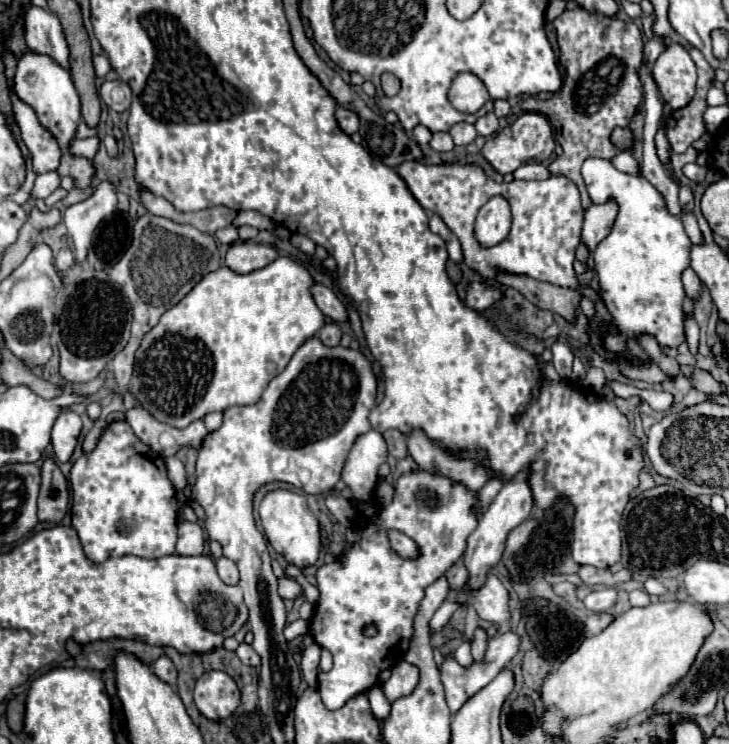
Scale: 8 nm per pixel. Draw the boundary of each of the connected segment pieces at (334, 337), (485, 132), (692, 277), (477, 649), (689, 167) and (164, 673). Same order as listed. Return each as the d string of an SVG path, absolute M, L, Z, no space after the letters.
M333 322L325 324L321 330L319 330L319 340L325 344L325 346L337 346L339 340L341 340L341 328Z
M493 112L481 116L481 118L475 122L475 128L477 128L477 132L479 132L481 136L491 136L491 134L495 134L495 130L499 128L497 116L495 116Z
M687 268L687 270L683 272L683 286L685 286L685 294L687 294L691 300L697 300L697 298L701 296L703 284L701 284L699 276L697 276L691 268Z
M477 630L475 638L471 642L475 662L481 662L481 658L485 658L485 646L487 646L487 634L485 634L485 630Z
M685 164L683 166L683 174L689 178L689 180L693 180L693 182L701 182L703 178L705 178L705 168L701 168L699 164Z
M161 656L153 666L151 666L151 672L157 674L159 680L175 686L177 684L177 670L173 666L173 662L167 658L167 656Z

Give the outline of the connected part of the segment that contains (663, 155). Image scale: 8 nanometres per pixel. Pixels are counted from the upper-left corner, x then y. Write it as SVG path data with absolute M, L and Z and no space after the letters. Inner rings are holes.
M659 130L659 146L657 146L657 154L659 154L659 160L661 164L667 164L669 158L671 158L671 146L669 146L669 140L665 136L665 130Z

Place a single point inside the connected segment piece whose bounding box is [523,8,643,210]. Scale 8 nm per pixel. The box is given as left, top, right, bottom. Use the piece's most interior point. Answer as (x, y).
(601, 57)

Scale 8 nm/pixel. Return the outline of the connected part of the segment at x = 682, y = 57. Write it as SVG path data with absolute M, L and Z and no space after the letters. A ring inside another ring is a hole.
M669 44L653 66L653 78L663 100L673 108L685 108L693 94L697 72L689 52L681 44Z

